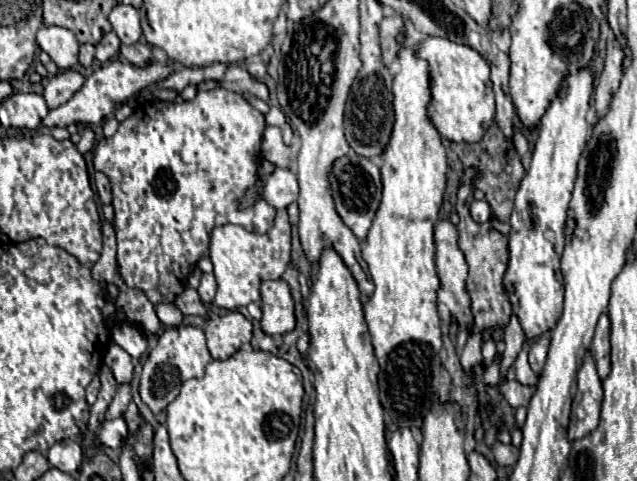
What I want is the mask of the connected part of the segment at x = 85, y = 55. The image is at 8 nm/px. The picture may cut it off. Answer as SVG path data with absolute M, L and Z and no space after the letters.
M82 44L80 46L80 64L82 68L90 68L94 62L94 46L92 44Z

